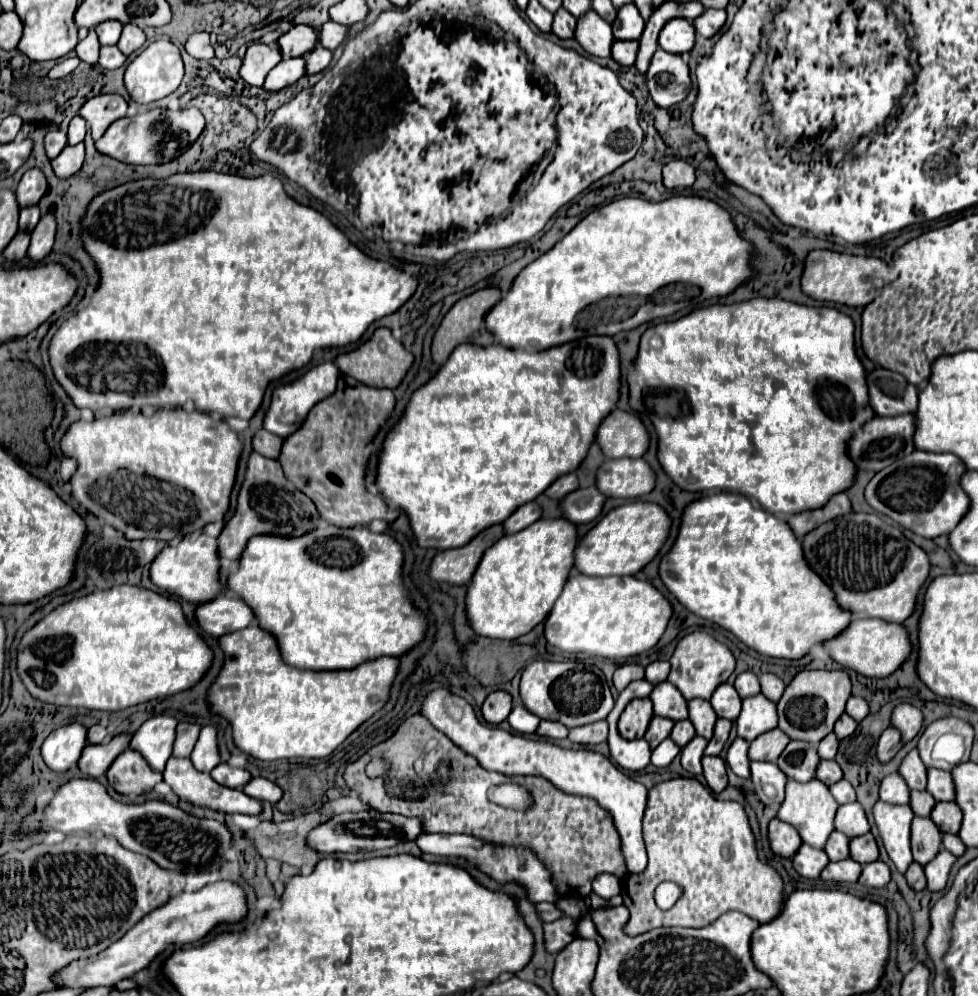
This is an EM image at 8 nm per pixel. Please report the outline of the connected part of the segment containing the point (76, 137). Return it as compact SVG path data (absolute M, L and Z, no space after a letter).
M75 116L69 124L69 144L79 144L85 138L85 120Z

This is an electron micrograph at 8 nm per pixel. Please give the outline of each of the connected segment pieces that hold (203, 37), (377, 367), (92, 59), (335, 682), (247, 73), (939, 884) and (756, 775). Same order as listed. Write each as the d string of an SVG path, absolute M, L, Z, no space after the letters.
M199 32L199 34L189 36L189 40L185 42L185 50L189 56L193 56L197 60L211 60L215 56L207 32Z
M377 328L371 334L371 338L365 344L361 344L357 350L339 354L335 358L335 366L343 374L347 374L367 386L379 386L379 388L395 388L401 382L401 378L405 376L411 362L413 362L413 354L409 350L405 350L401 346L401 342L395 340L387 328Z
M89 30L87 38L81 40L81 42L77 44L75 52L77 52L77 56L79 56L83 62L87 62L87 64L95 64L97 58L99 58L99 48L101 48L101 46L99 46L99 40L97 40L95 30Z
M247 626L243 630L223 634L217 642L225 654L225 662L217 678L207 688L207 702L213 714L219 714L229 722L233 744L241 752L259 760L329 756L363 720L371 718L383 706L399 666L397 658L383 656L379 660L367 660L353 670L333 670L333 672L299 670L279 660L279 650L275 640L257 626Z
M251 44L245 52L243 64L239 68L239 76L243 82L251 86L261 86L267 72L281 60L277 46L267 44Z
M941 848L937 858L931 860L929 864L925 864L925 876L927 876L929 890L943 890L945 888L953 862L955 862L955 856L951 852L947 852L945 848Z
M751 762L753 790L763 804L781 804L787 776L773 762Z

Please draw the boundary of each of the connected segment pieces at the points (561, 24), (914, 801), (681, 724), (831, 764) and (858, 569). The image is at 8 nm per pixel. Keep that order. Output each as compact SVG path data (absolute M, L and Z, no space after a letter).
M559 8L559 12L553 14L553 32L559 38L571 38L575 30L575 22L577 22L575 16L571 16L565 8Z
M913 790L909 806L915 812L915 816L929 816L931 808L935 806L935 800L931 798L929 792L917 792L917 790Z
M679 720L679 722L675 722L675 726L673 726L669 738L671 738L677 746L683 748L683 746L691 740L691 736L695 736L695 728L693 728L693 724L691 724L689 720Z
M821 760L815 778L817 778L819 782L831 786L831 784L835 784L835 782L841 780L841 768L837 766L835 760Z
M841 514L807 532L801 546L809 568L833 590L835 602L853 616L901 624L913 612L917 592L929 574L929 556L909 542L899 526L883 522L877 514Z

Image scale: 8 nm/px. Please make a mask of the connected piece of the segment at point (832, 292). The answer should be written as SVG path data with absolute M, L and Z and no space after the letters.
M811 250L803 262L801 290L813 300L821 302L839 302L847 306L867 306L873 302L885 282L895 278L889 264L873 256L849 256L833 250Z

